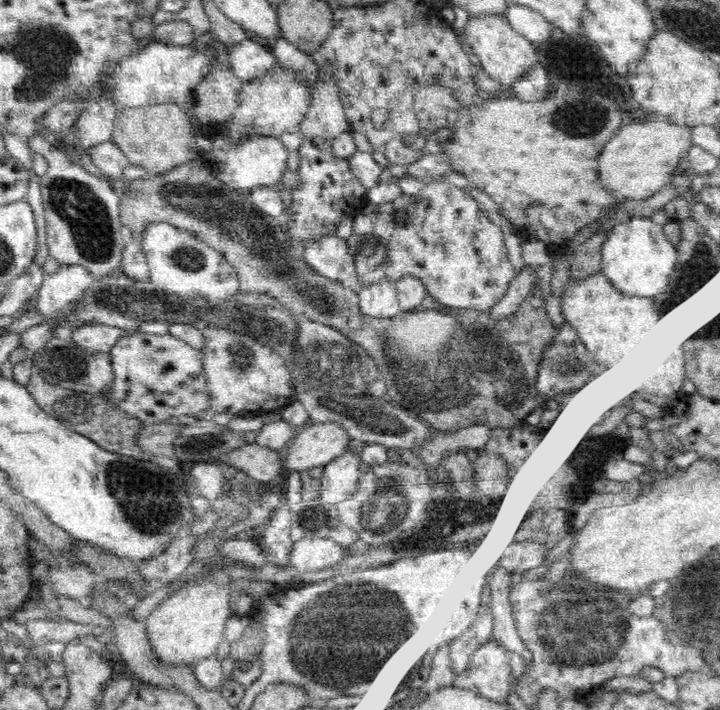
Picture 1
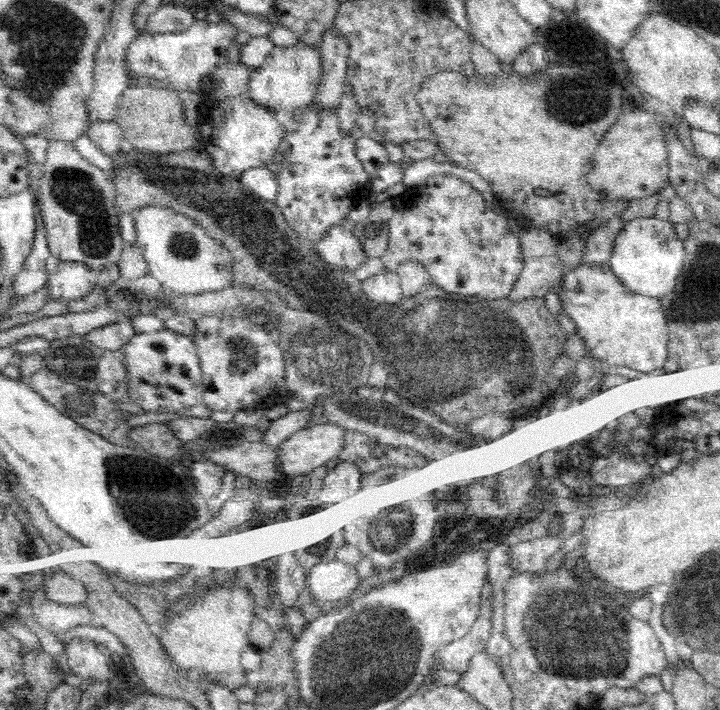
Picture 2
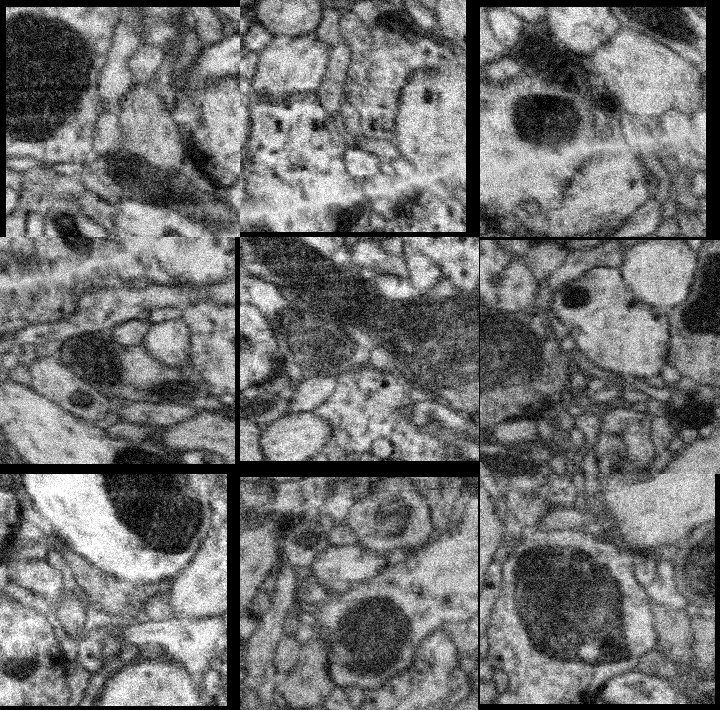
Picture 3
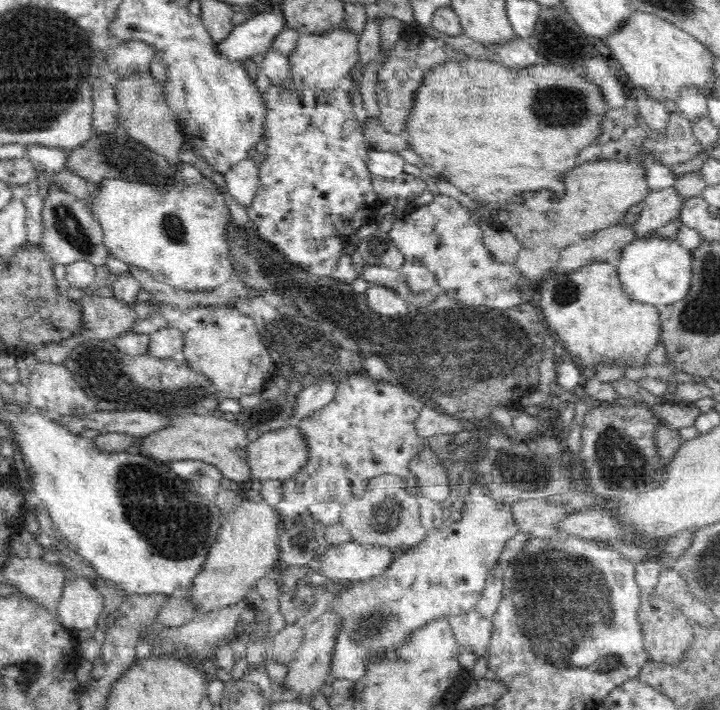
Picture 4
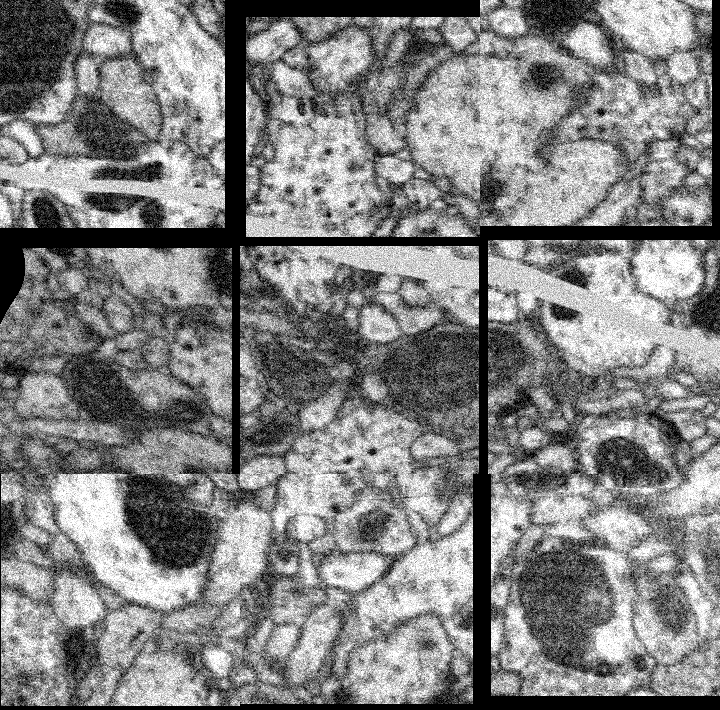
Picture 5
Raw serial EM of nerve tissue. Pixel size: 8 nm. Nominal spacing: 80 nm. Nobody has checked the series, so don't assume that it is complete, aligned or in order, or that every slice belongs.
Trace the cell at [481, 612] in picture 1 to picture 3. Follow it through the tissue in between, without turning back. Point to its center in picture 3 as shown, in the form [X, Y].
[468, 637]

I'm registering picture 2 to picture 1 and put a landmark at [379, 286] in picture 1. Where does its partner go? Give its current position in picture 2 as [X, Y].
[380, 274]

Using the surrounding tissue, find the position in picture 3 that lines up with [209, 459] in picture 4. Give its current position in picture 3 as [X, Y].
[211, 448]

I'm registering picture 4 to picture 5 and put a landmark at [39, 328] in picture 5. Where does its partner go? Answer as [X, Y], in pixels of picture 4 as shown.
[48, 315]

